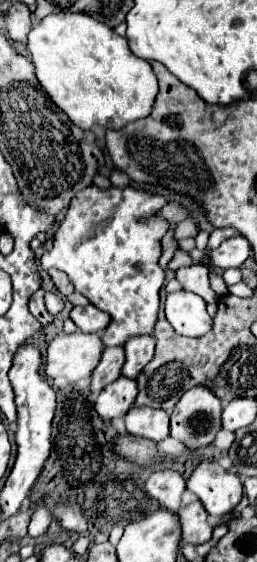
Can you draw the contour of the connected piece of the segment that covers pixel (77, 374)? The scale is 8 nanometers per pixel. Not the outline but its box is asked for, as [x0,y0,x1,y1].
[46,333,104,383]

